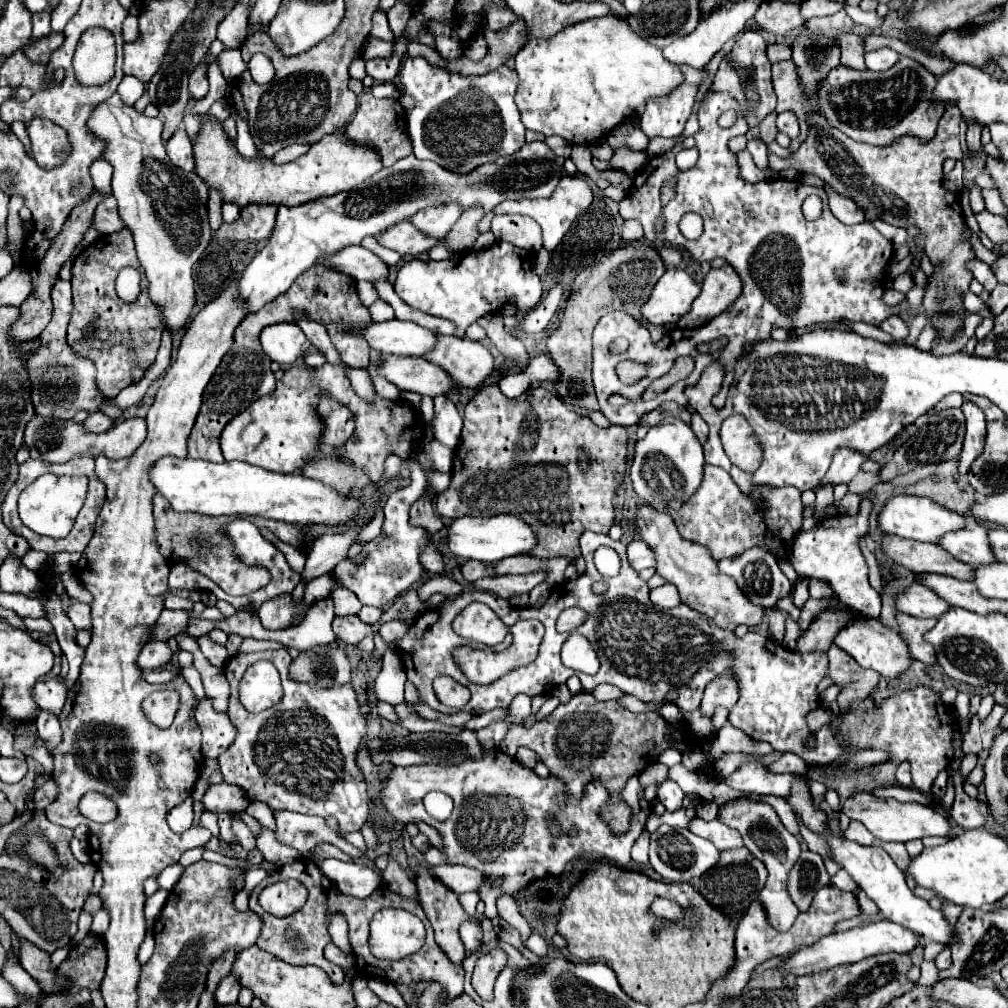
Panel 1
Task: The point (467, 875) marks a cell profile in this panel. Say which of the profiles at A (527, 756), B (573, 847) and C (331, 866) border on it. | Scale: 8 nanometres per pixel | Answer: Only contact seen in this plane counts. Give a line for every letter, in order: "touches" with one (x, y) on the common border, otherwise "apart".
A: apart
B: touches (473, 868)
C: apart

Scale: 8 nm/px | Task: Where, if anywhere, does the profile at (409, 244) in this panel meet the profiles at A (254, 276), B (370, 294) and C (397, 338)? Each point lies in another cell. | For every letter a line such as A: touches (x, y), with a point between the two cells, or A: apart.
A: touches (392, 226)
B: apart
C: apart

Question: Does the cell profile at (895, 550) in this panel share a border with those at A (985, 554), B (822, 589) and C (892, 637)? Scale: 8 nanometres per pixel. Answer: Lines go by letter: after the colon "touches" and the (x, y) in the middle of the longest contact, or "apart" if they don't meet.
A: touches (954, 556)
B: apart
C: apart

